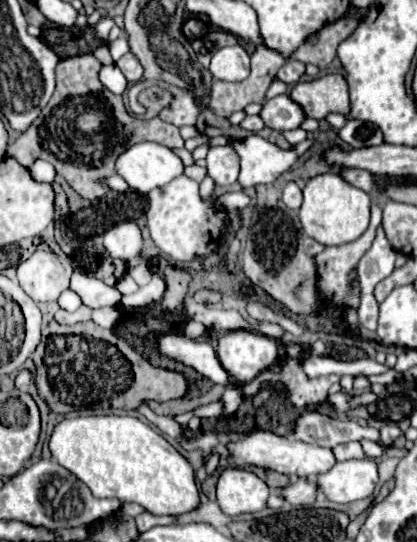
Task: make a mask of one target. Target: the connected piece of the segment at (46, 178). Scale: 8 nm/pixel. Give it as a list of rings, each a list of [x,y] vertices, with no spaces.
[[[38,159],[38,161],[30,167],[30,173],[32,173],[32,177],[34,177],[36,181],[44,181],[44,183],[52,183],[52,181],[54,181],[54,175],[56,175],[54,166],[50,165],[48,161],[42,161],[42,159]]]

